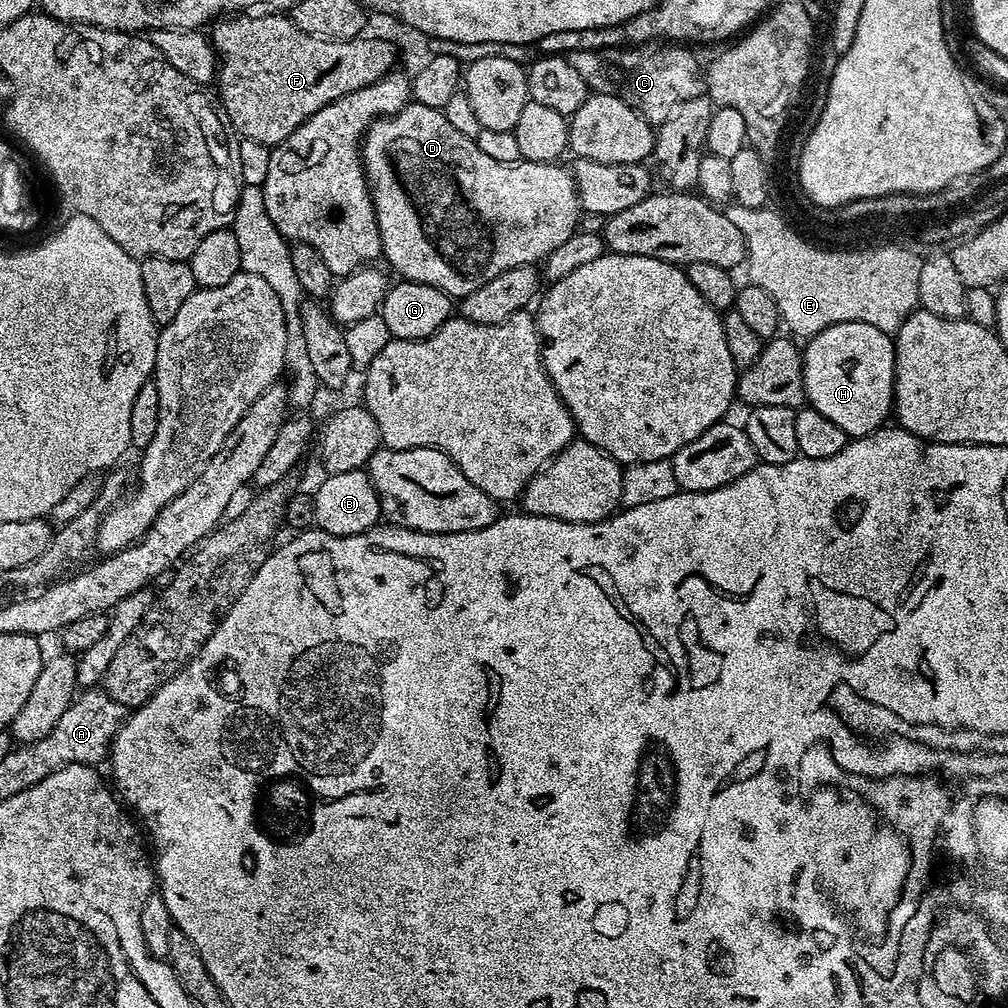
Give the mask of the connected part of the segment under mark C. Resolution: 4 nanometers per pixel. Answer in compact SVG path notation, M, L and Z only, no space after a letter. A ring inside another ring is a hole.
M649 42L631 46L602 46L598 50L578 50L566 58L592 92L610 94L630 106L649 124L658 126L686 100L705 91L702 64L688 46L676 42Z

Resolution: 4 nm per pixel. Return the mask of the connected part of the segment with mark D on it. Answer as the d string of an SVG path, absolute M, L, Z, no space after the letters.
M409 102L404 109L394 113L393 116L381 116L380 119L375 120L364 133L362 163L364 175L368 177L368 186L372 193L372 205L376 210L376 221L380 231L380 251L383 259L388 259L389 266L400 275L397 277L412 280L415 284L434 286L453 298L469 296L471 292L478 290L478 286L486 286L486 282L498 278L498 274L514 266L543 261L544 257L558 250L558 246L562 246L566 238L573 236L582 224L582 207L580 196L576 193L576 179L572 177L567 167L563 168L560 162L536 163L523 158L517 160L515 164L494 162L494 158L478 150L473 137L462 134L462 130L454 130L454 126L450 126L443 111L438 108Z

